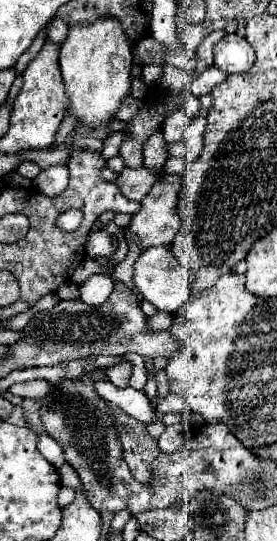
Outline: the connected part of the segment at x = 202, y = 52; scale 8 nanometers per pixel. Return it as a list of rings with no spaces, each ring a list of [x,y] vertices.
[[[218,30],[218,32],[212,32],[208,38],[204,38],[204,42],[198,46],[198,56],[200,56],[202,60],[206,60],[208,64],[212,64],[212,50],[214,50],[214,46],[216,46],[224,36],[226,36],[226,32],[224,32],[224,30]]]

